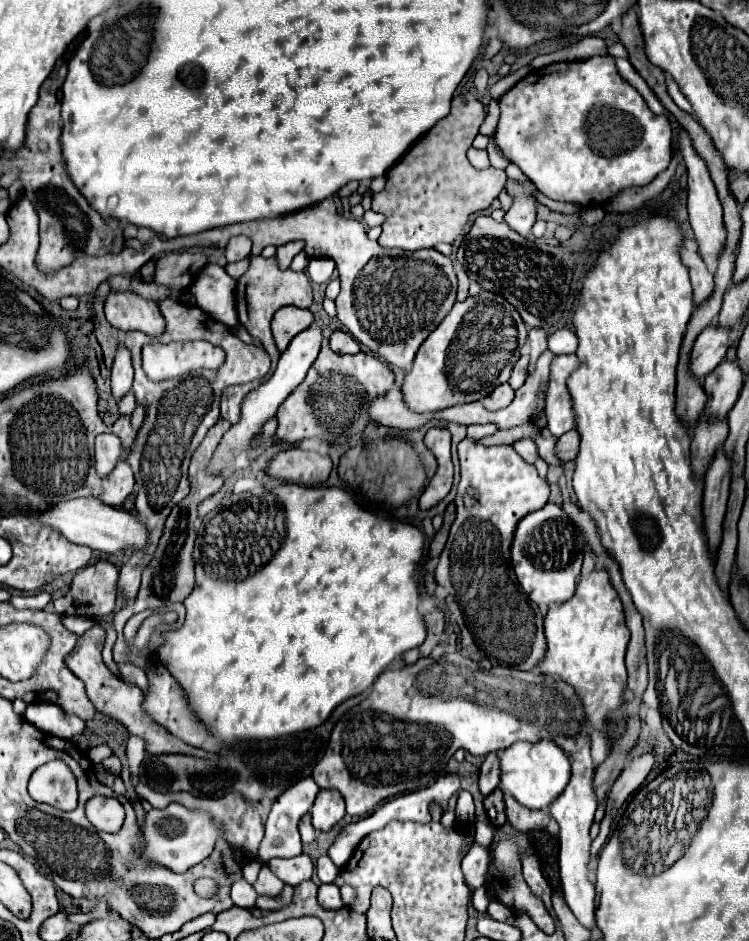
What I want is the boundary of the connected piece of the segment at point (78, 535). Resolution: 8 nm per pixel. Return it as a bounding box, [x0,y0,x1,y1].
[39,498,147,552]

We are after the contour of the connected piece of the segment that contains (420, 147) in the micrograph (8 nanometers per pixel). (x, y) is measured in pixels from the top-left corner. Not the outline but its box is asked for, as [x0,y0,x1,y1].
[371,94,505,250]

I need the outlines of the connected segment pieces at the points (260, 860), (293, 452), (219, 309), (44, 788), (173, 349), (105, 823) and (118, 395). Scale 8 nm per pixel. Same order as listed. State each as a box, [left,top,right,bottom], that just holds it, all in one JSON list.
[[242,776,319,885],[267,448,331,484],[191,263,239,328],[28,760,77,810],[142,340,225,380],[85,796,119,832],[111,348,133,400]]

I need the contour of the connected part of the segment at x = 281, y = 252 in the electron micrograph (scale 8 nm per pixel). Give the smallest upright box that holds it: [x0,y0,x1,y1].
[277,240,303,270]

